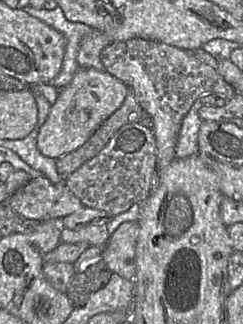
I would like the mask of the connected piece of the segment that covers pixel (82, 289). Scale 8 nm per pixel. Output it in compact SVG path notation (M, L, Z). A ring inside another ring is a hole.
M102 259L88 265L84 271L74 273L65 292L74 308L83 305L93 293L104 287L111 275L112 271Z

